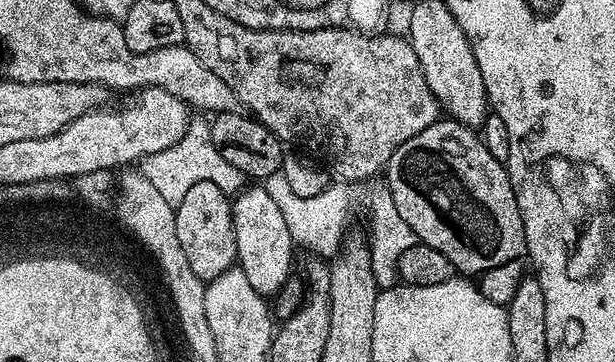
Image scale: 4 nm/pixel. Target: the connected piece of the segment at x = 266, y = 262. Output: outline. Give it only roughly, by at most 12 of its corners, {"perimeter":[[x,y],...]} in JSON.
{"perimeter":[[265,186],[233,197],[236,264],[270,298],[296,245]]}

